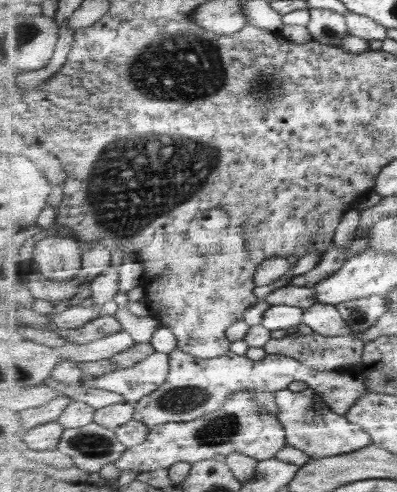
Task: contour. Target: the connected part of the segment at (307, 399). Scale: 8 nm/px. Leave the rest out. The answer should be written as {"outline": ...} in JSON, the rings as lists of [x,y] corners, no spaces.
{"outline":[[[312,387],[301,392],[291,388],[276,392],[276,401],[280,405],[279,419],[287,429],[288,444],[306,451],[313,459],[350,454],[375,443],[371,432],[334,411],[325,396]]]}

